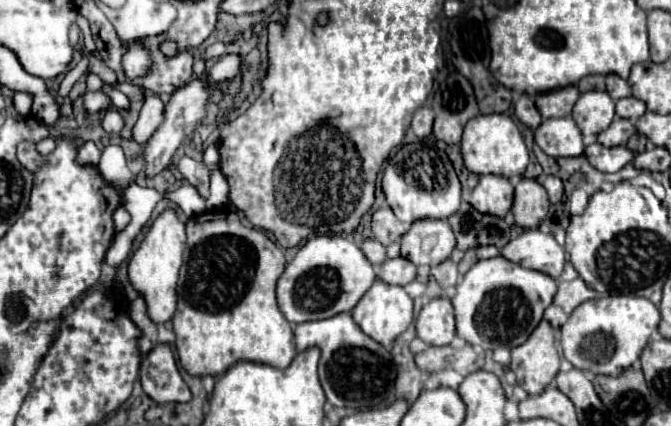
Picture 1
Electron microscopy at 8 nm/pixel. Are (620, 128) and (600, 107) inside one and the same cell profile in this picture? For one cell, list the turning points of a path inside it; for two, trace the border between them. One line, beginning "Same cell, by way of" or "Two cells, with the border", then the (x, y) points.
Two cells, with the border (594, 138), (607, 129), (616, 116)

